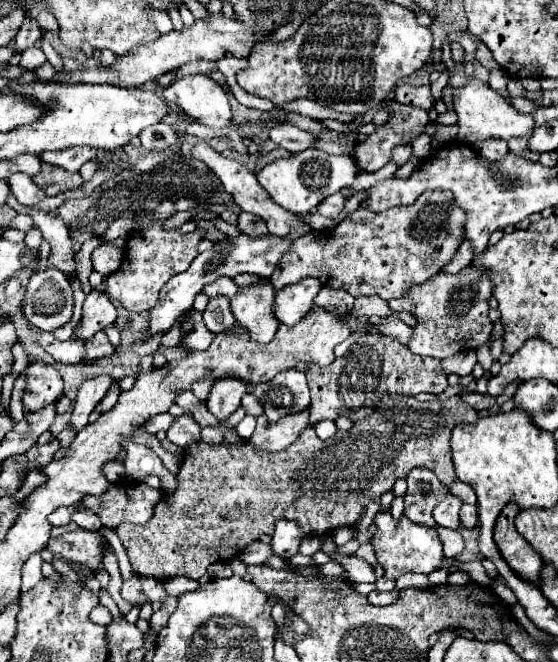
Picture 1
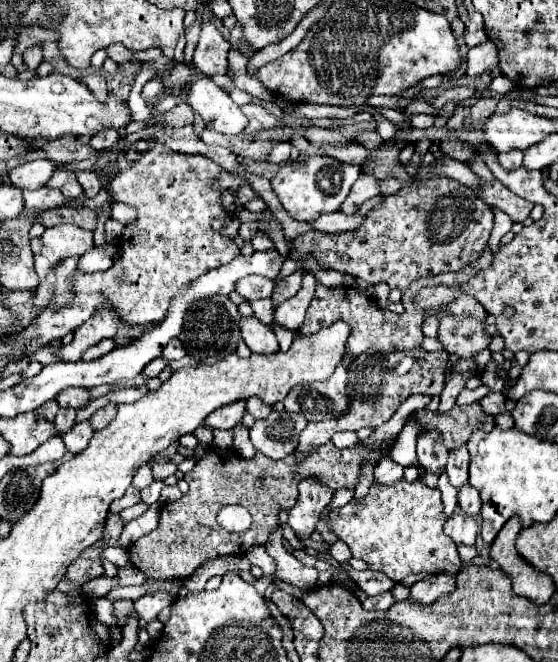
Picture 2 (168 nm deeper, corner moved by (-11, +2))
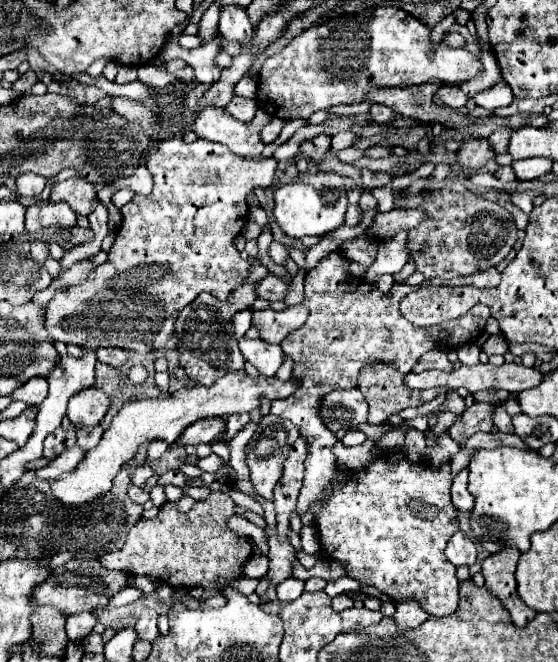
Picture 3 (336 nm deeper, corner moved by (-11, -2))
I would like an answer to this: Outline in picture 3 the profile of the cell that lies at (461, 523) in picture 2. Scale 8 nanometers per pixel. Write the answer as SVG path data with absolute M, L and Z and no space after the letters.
M454 532L454 536L448 540L446 552L444 552L446 560L450 564L458 566L472 566L476 562L476 544L474 540L470 540L464 532Z

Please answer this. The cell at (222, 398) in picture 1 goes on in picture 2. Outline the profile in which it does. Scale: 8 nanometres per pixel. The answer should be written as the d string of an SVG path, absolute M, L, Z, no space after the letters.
M240 400L238 404L226 404L224 408L218 408L216 412L212 412L212 416L208 416L208 420L204 420L204 424L210 428L230 430L236 424L240 424L244 412L246 412L246 400Z

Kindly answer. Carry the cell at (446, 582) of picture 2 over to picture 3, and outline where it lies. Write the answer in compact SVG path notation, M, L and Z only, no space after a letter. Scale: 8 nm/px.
M404 602L404 604L398 604L392 618L394 618L398 630L410 630L410 628L418 628L422 622L426 622L428 614L418 604Z

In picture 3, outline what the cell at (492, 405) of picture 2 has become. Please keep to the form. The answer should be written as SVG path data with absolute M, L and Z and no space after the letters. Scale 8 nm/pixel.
M496 406L496 412L494 412L494 426L496 426L500 432L514 432L512 418L506 414L506 410L504 410L502 406Z

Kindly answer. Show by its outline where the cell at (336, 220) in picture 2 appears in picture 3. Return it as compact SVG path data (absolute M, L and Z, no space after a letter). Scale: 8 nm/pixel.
M394 208L386 214L376 214L374 216L372 226L368 228L368 236L392 238L402 230L410 232L412 228L418 228L422 220L426 220L426 212L422 208L414 208L414 210Z

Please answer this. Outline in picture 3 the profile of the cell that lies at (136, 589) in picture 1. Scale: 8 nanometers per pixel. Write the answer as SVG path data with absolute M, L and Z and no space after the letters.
M150 608L144 610L144 614L140 616L138 624L136 624L136 632L138 632L138 640L148 640L148 642L154 642L160 632L158 632L158 626L156 626L156 618L158 614Z

